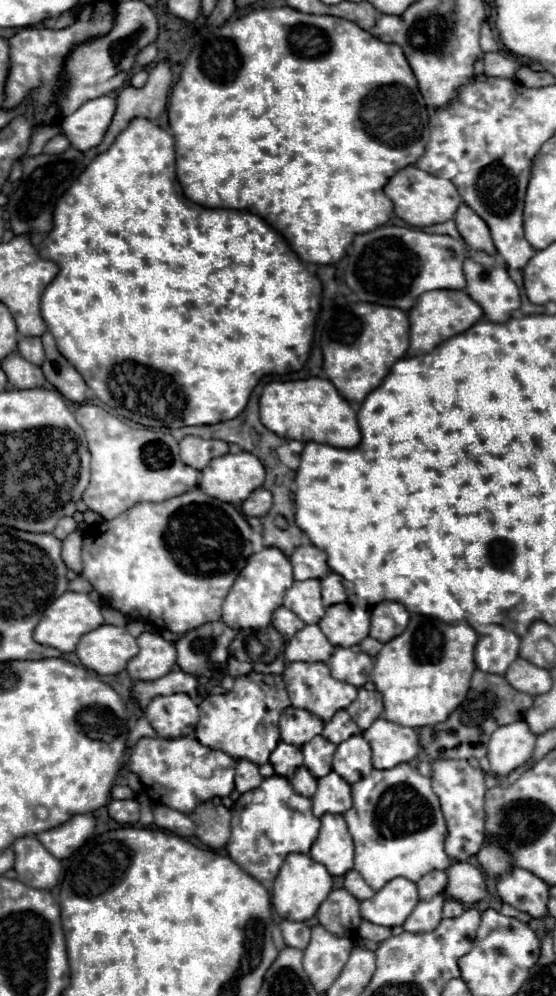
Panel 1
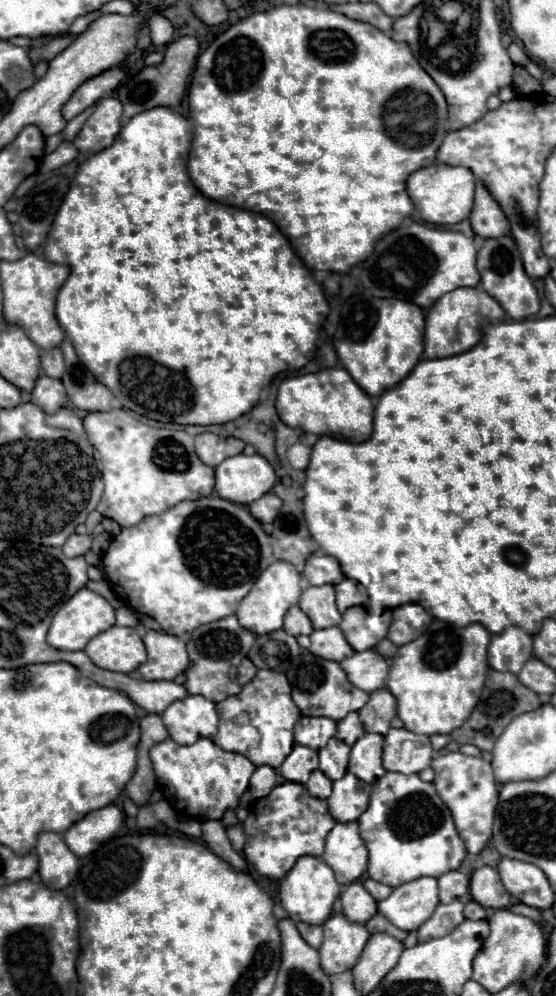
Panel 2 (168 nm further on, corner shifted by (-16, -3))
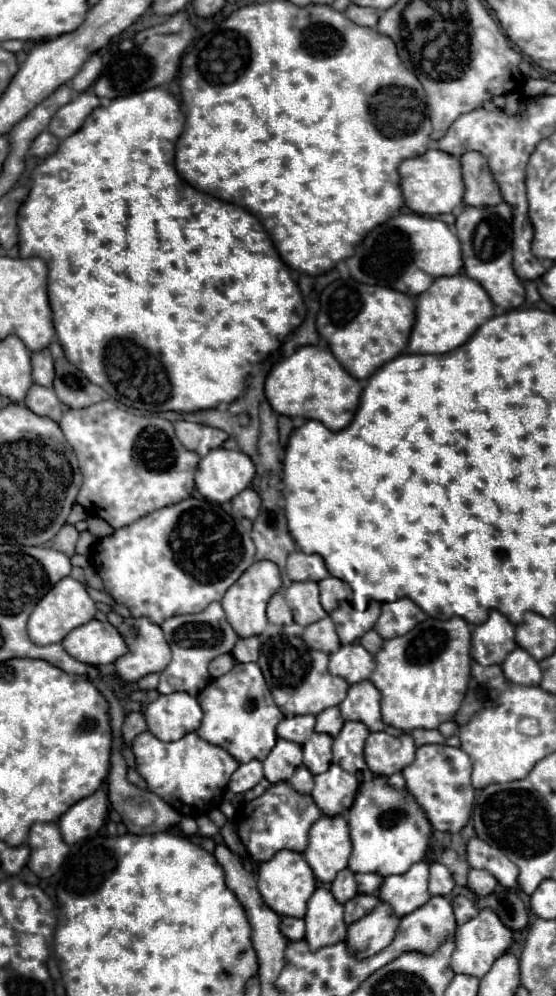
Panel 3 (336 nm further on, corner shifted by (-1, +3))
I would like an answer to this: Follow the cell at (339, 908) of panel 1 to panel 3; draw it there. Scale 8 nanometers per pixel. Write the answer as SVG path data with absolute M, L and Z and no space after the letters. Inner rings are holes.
M343 869L341 873L337 873L335 881L331 883L331 893L341 905L347 903L349 899L353 899L359 893L357 883L355 883L355 875L349 869Z

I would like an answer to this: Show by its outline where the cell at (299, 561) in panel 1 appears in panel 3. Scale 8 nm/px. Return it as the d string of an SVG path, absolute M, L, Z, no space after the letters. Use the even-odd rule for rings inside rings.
M293 551L287 559L287 575L291 581L321 581L329 577L329 571L319 555Z

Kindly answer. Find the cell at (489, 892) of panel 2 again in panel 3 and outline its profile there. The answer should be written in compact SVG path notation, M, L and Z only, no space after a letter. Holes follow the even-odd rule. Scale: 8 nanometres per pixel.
M469 869L467 875L467 889L473 891L479 897L487 897L493 893L493 889L497 887L497 879L483 869Z

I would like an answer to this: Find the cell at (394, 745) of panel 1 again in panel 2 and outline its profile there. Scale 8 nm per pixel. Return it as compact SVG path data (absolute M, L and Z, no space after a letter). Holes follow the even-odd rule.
M390 729L384 737L384 769L404 775L420 773L430 767L434 749L428 735L416 735L408 729Z

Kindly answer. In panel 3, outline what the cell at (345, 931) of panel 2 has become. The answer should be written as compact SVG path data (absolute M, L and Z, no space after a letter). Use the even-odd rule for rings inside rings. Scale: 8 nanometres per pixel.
M319 887L309 899L305 913L305 941L311 951L345 941L347 925L343 921L343 905L335 901L329 889Z

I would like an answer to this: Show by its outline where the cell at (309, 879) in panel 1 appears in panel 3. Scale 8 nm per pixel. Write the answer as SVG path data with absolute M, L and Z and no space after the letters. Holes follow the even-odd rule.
M283 849L281 853L277 853L277 857L273 857L273 861L259 865L257 887L259 887L263 901L281 917L305 917L307 901L315 893L317 881L309 863L303 859L301 853Z

